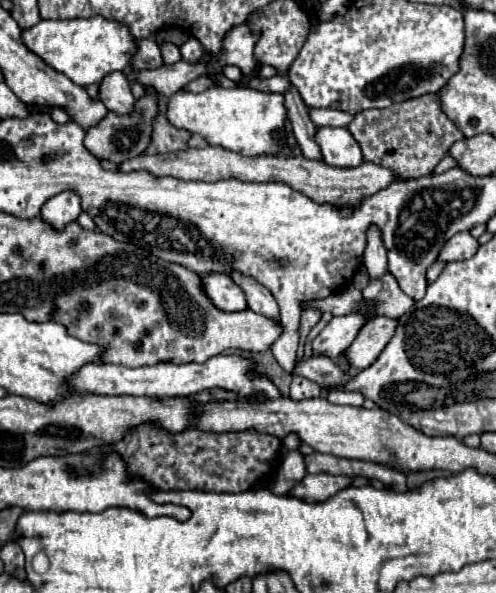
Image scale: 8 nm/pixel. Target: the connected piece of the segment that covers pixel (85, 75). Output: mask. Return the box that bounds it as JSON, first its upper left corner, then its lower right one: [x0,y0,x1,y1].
[21,17,135,87]

